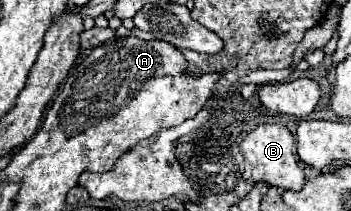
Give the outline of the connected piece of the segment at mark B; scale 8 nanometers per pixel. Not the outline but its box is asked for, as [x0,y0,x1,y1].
[240,123,306,191]

